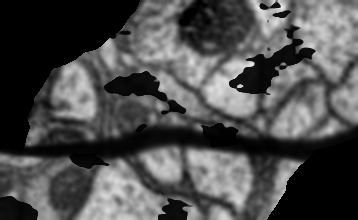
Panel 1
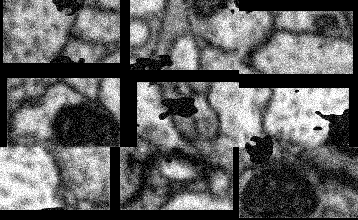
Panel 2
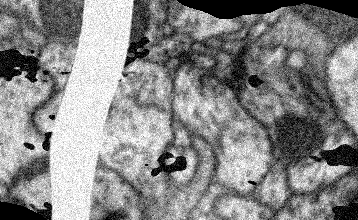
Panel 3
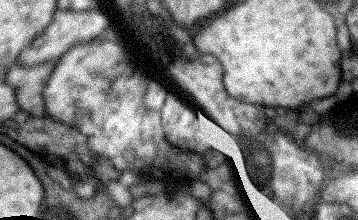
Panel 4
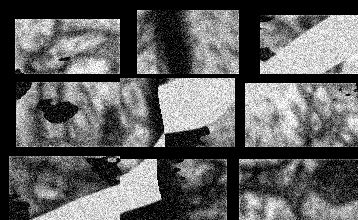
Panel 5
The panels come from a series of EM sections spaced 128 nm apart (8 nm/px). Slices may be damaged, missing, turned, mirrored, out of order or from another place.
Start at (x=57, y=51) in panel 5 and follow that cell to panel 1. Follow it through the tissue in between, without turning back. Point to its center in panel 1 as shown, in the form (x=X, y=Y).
(x=302, y=107)

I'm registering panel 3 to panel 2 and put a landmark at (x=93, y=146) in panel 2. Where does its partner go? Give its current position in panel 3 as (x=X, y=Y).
(x=287, y=115)

